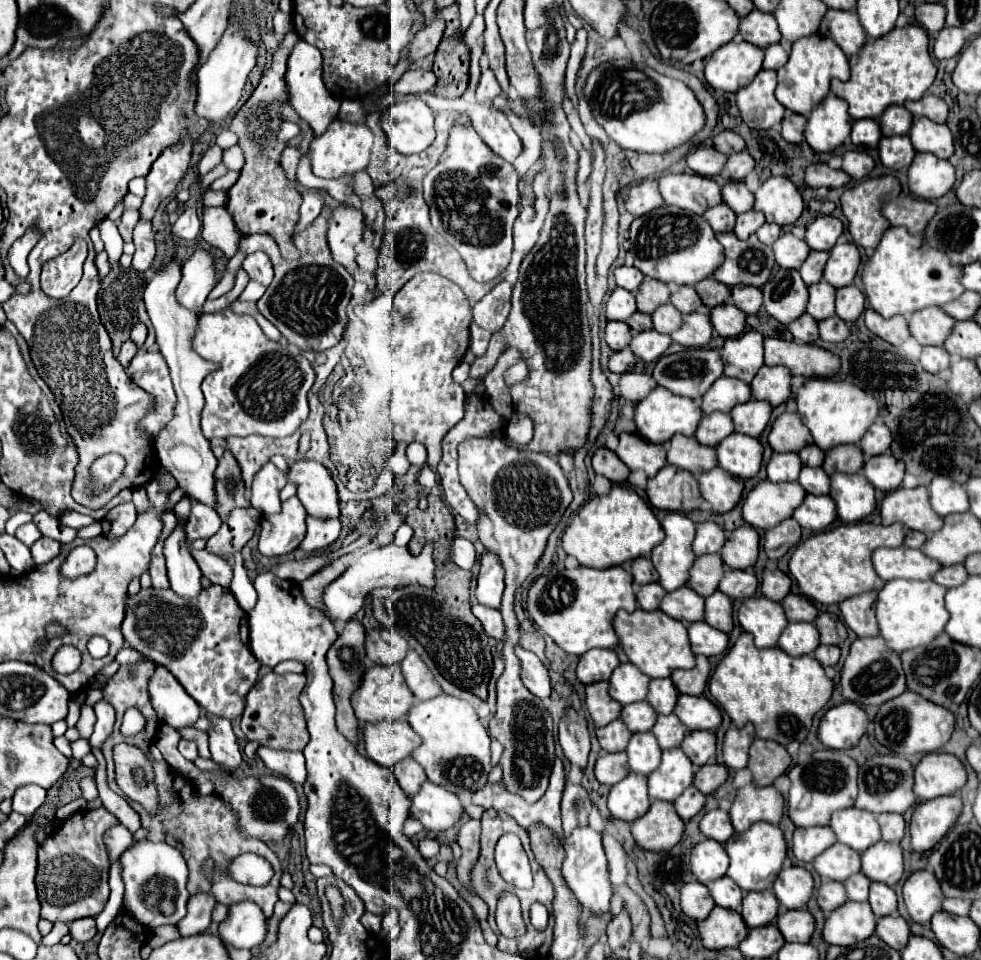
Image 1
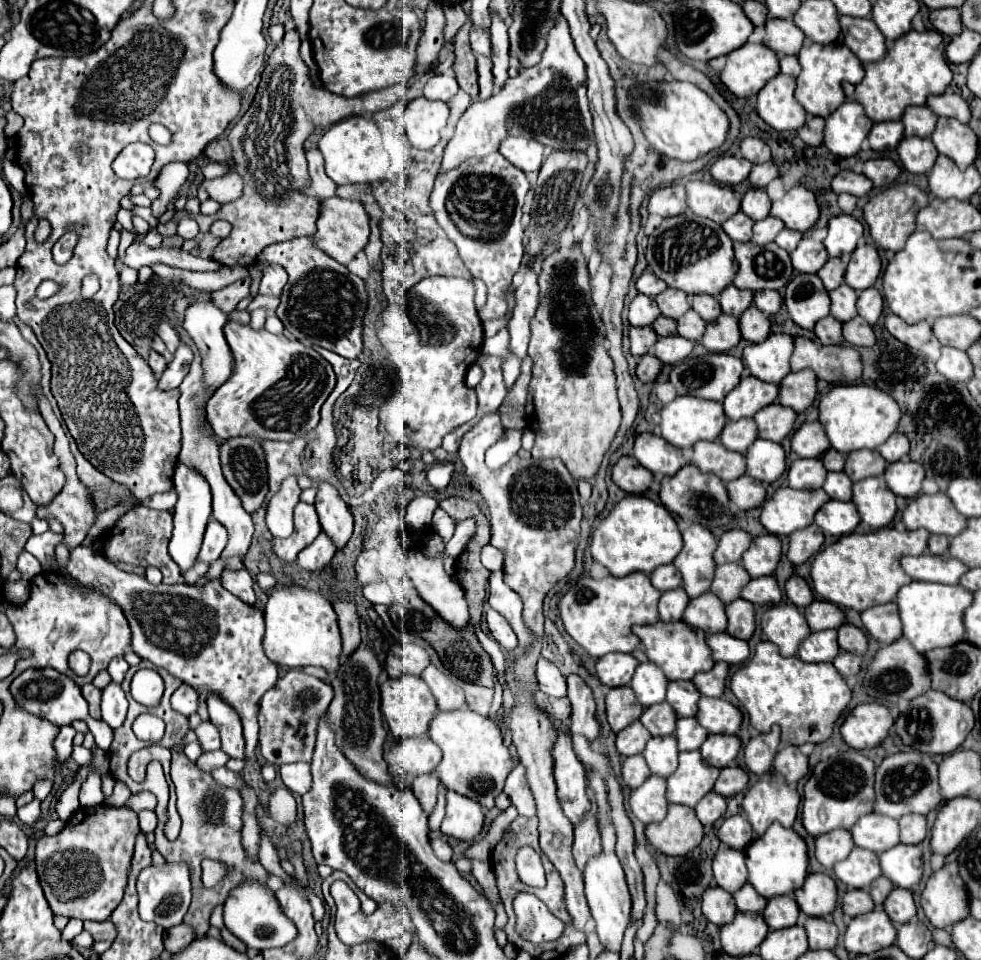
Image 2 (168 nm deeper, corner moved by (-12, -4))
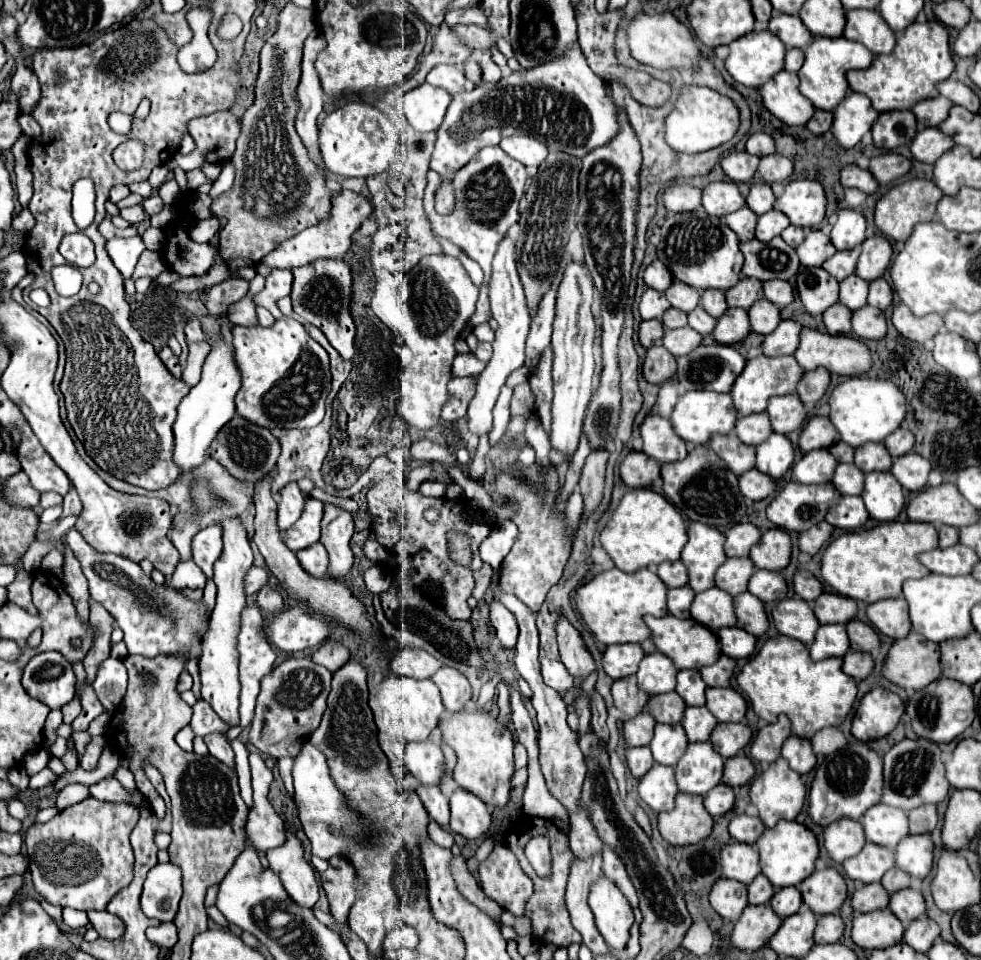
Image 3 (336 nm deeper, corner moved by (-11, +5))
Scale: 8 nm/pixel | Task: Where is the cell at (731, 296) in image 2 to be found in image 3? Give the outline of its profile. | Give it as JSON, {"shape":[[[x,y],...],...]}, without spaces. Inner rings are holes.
{"shape":[[[741,277],[741,281],[737,285],[733,285],[731,289],[725,291],[725,297],[727,297],[729,307],[749,309],[757,299],[763,297],[763,283],[759,279]]]}

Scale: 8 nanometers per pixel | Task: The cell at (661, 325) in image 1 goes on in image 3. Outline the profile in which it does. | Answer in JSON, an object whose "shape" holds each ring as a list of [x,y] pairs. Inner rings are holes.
{"shape":[[[697,305],[697,309],[693,309],[691,313],[687,313],[687,317],[689,317],[689,325],[701,335],[709,335],[717,323],[717,319],[713,319],[709,313],[705,313],[705,309],[701,305]]]}

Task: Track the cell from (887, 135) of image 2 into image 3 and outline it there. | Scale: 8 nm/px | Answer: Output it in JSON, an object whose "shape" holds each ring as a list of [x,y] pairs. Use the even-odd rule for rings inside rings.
{"shape":[[[889,111],[877,117],[871,131],[875,147],[889,151],[899,145],[911,143],[917,133],[917,121],[909,111]]]}

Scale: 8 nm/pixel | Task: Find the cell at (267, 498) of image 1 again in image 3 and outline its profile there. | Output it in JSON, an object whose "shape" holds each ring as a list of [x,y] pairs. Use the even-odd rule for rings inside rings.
{"shape":[[[291,481],[291,485],[285,485],[279,491],[279,503],[277,503],[277,525],[281,531],[291,527],[303,511],[303,495],[297,487],[297,481]]]}

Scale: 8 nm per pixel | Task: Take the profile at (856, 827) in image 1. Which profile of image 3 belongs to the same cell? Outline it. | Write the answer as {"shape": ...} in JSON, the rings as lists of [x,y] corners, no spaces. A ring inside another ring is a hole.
{"shape":[[[877,803],[867,809],[861,817],[861,825],[867,841],[891,849],[909,833],[905,811],[883,803]]]}

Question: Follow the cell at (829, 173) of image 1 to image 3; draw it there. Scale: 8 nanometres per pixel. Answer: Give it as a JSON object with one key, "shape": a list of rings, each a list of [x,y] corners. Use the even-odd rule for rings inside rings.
{"shape":[[[845,165],[841,169],[841,185],[843,187],[857,187],[865,193],[873,193],[879,187],[875,177],[867,169],[861,169],[857,165]]]}

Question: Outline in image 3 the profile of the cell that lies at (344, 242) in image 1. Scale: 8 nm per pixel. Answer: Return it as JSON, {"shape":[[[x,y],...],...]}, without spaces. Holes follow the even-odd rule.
{"shape":[[[343,189],[339,195],[335,195],[333,199],[331,199],[331,213],[329,213],[329,217],[325,217],[319,225],[315,225],[315,227],[309,227],[309,229],[305,229],[305,231],[301,231],[299,235],[295,235],[295,237],[291,237],[291,239],[287,239],[287,241],[283,241],[275,251],[271,251],[261,263],[263,265],[267,265],[267,267],[271,267],[271,269],[275,269],[275,267],[283,267],[283,269],[295,269],[295,267],[301,267],[301,265],[307,265],[307,263],[311,263],[311,261],[315,261],[315,259],[329,259],[329,257],[333,257],[333,259],[337,259],[337,257],[343,257],[347,251],[349,251],[349,247],[351,247],[351,235],[361,227],[361,223],[371,215],[371,211],[373,211],[373,207],[371,207],[371,203],[363,197],[363,195],[359,195],[359,193],[355,193],[355,191],[347,191],[347,189]]]}

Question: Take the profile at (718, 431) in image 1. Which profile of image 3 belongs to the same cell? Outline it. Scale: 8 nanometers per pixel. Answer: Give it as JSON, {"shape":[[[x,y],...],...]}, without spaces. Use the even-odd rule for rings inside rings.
{"shape":[[[755,413],[747,417],[739,417],[735,425],[735,435],[745,445],[757,445],[771,435],[771,423],[767,413]]]}

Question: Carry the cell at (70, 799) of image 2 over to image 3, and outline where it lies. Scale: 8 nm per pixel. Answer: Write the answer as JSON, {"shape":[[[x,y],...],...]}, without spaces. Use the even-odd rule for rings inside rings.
{"shape":[[[70,737],[67,740],[69,741],[69,747],[71,747],[71,749],[61,758],[61,761],[65,766],[66,772],[71,772],[78,767],[78,759],[76,752],[72,749],[74,748],[74,744],[72,743],[74,742],[73,738]]]}

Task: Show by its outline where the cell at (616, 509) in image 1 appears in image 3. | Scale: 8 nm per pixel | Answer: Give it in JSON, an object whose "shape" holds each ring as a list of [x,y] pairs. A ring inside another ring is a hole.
{"shape":[[[631,489],[623,495],[619,507],[601,531],[599,541],[617,569],[633,573],[641,567],[655,569],[663,561],[677,561],[687,543],[687,527],[681,513],[663,495],[651,489]]]}

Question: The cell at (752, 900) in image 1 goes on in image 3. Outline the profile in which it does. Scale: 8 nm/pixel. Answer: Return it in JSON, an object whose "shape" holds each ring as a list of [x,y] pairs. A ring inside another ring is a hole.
{"shape":[[[797,887],[777,889],[775,895],[771,897],[771,909],[773,909],[781,919],[797,913],[799,907],[801,907],[801,893],[799,893]]]}

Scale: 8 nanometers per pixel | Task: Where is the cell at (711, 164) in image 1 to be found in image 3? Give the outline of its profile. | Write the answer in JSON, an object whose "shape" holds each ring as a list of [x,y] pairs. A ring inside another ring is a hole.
{"shape":[[[741,151],[741,153],[729,153],[727,157],[721,159],[721,167],[725,171],[725,175],[735,181],[735,183],[741,183],[741,181],[749,181],[755,171],[757,171],[757,165],[759,165],[759,159],[755,155],[749,155],[747,151]]]}

